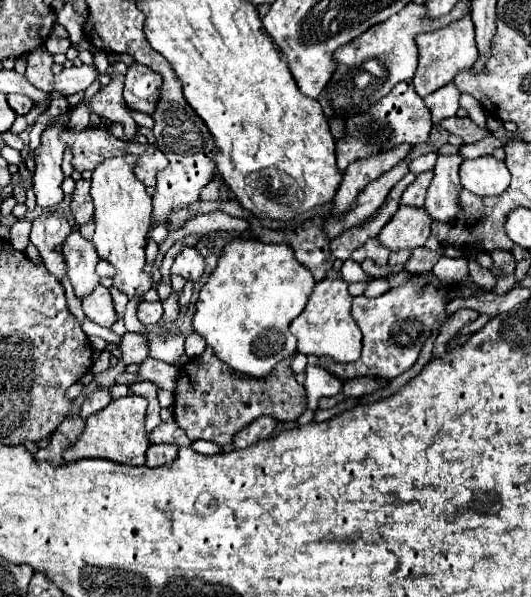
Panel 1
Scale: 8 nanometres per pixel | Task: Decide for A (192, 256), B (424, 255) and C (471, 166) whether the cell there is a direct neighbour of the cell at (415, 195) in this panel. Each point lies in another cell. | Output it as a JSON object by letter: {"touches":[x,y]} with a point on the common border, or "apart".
{"A":"apart","B":"apart","C":"apart"}

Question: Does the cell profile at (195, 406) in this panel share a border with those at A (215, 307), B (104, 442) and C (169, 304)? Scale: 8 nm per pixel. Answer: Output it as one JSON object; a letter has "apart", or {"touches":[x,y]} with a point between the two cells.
{"A":{"touches":[220,359]},"B":"apart","C":"apart"}

